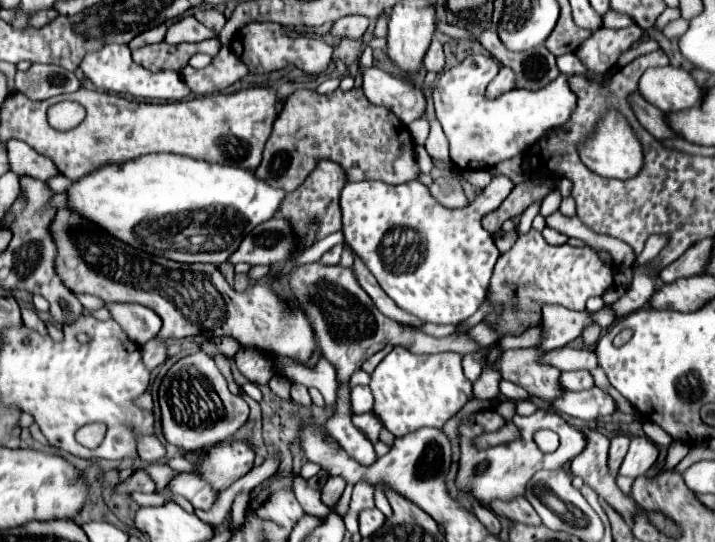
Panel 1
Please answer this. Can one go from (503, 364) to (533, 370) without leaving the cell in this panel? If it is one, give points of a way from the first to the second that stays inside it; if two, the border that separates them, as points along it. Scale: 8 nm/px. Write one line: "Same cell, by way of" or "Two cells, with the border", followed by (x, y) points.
Same cell, by way of (518, 364)

